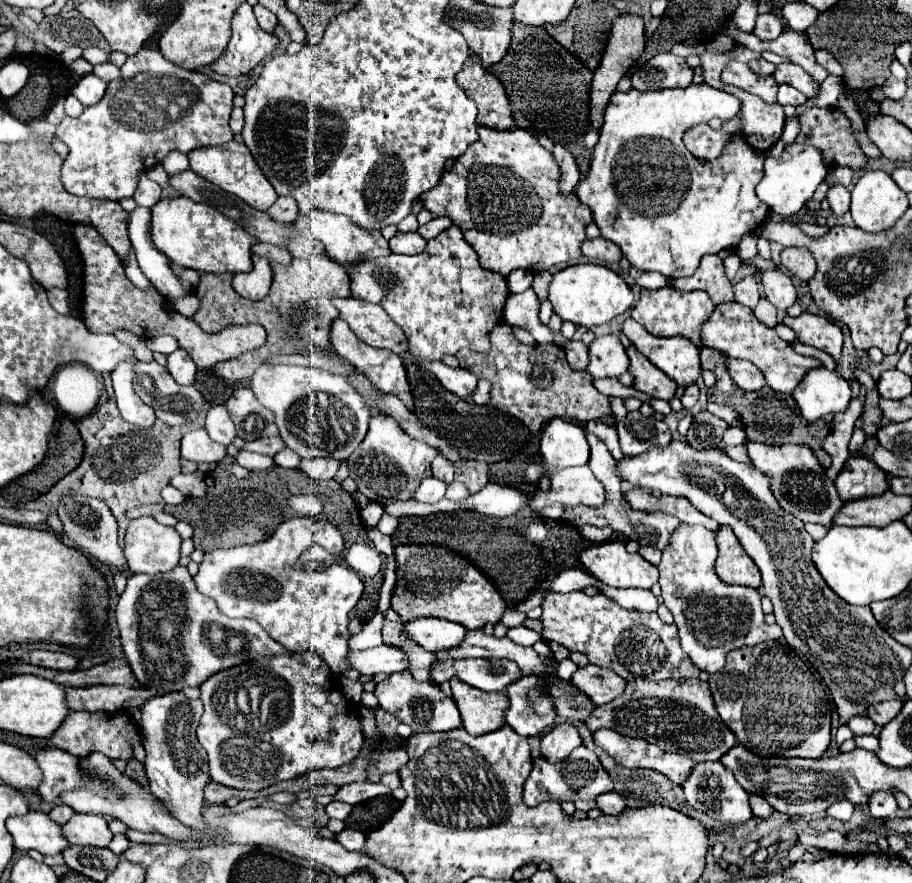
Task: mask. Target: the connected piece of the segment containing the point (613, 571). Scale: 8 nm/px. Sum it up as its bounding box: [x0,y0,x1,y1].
[578,540,658,588]

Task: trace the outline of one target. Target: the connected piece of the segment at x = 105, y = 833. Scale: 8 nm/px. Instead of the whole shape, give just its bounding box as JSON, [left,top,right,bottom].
[64,814,112,848]

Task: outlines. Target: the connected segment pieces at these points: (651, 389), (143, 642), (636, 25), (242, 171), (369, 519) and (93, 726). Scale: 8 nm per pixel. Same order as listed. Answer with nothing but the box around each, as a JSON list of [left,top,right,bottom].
[[626,346,678,400],[116,566,292,696],[590,14,646,130],[188,140,278,210],[360,502,382,528],[50,712,138,760]]

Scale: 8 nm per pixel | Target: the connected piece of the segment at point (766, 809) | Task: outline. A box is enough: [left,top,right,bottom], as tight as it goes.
[750,794,774,818]

